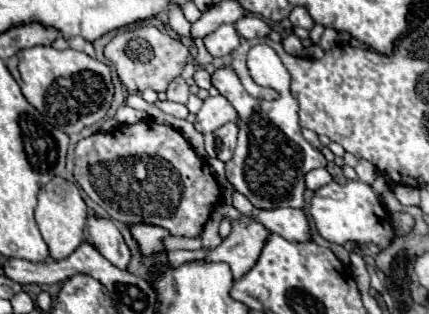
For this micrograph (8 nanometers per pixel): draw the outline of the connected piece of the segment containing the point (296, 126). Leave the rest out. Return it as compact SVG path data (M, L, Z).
M230 66L218 68L212 74L214 88L234 106L238 112L238 144L234 156L226 162L226 178L228 182L242 192L254 208L274 208L274 206L290 206L304 208L304 176L314 168L324 168L328 160L324 154L314 148L308 140L304 140L300 122L298 122L298 102L290 96L278 96L276 100L260 100L250 96L236 72Z

